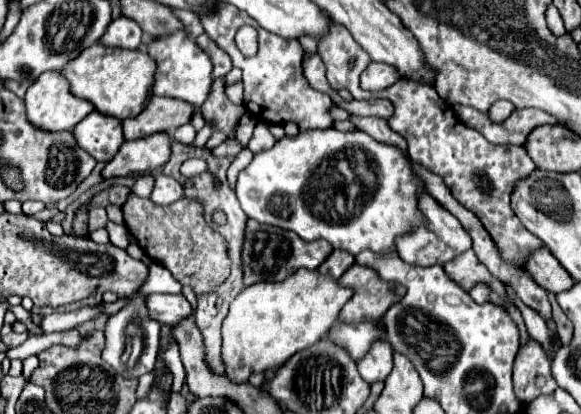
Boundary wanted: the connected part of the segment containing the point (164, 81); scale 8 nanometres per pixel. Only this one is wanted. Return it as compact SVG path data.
M178 30L168 36L152 38L148 44L148 54L156 62L156 76L154 76L154 88L152 92L156 96L168 96L178 98L184 102L190 102L192 106L202 106L202 102L208 98L210 86L212 86L212 62L208 54L190 40L190 36L184 30Z

